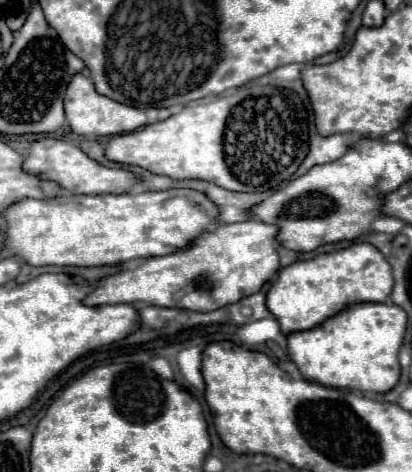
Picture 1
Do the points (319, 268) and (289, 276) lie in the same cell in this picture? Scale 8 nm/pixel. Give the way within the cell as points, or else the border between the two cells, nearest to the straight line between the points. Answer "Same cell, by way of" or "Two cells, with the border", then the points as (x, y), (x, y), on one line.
Same cell, by way of (304, 274)

